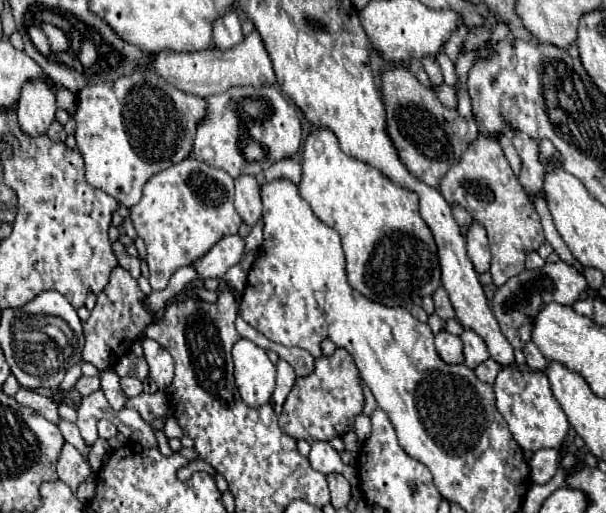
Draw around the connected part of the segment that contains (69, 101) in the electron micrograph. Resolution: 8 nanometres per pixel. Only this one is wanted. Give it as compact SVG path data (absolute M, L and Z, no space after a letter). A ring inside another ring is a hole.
M59 89L55 95L57 95L57 107L67 109L69 113L75 111L75 93L65 91L65 89Z

